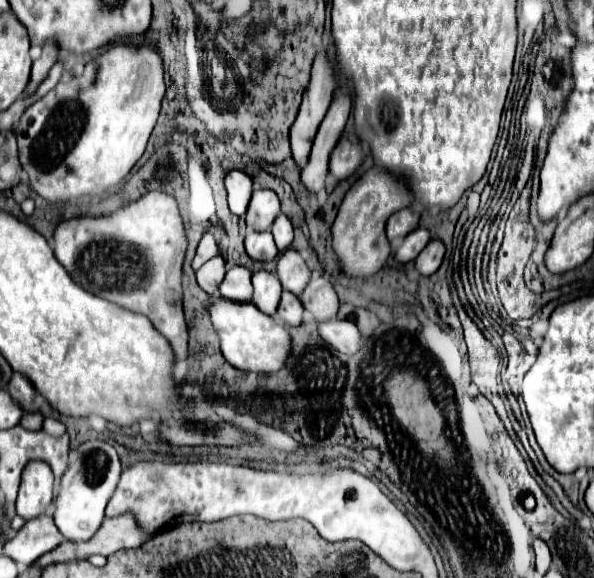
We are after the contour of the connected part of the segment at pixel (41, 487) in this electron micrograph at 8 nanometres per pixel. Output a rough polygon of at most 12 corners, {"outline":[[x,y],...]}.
{"outline":[[45,461],[23,469],[17,515],[25,521],[47,511],[53,473]]}

